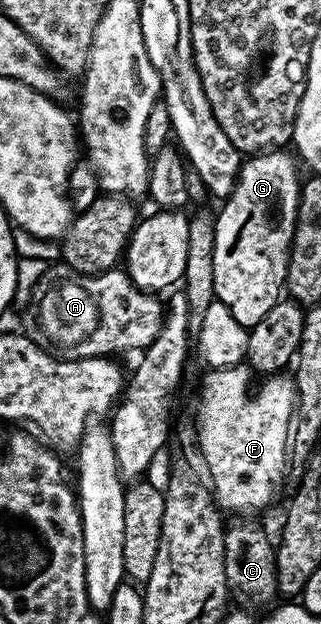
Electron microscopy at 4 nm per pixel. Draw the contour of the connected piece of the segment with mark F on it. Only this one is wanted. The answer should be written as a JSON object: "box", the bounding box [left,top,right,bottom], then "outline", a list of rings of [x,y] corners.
{"box":[197,365,297,516],"outline":[[[248,365],[232,366],[222,370],[209,370],[206,378],[201,382],[201,391],[197,394],[197,446],[201,449],[201,458],[205,461],[205,466],[209,469],[208,481],[211,483],[211,493],[220,509],[228,512],[234,510],[237,516],[253,516],[256,510],[265,510],[273,502],[273,497],[277,494],[277,489],[281,486],[281,481],[285,478],[285,462],[287,466],[287,451],[291,446],[291,423],[295,418],[295,407],[297,405],[297,388],[292,377],[285,378],[284,373],[274,374],[266,377],[265,382],[254,392],[249,387],[251,371]]]}

